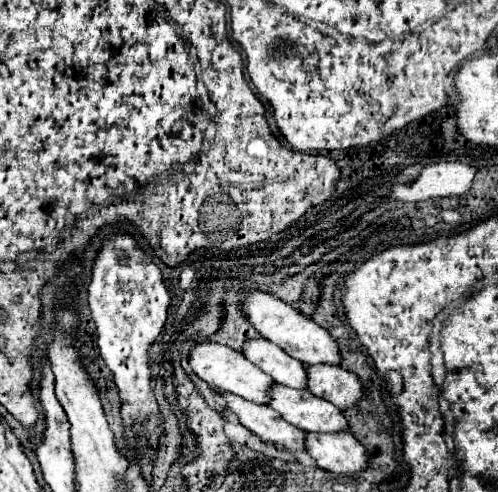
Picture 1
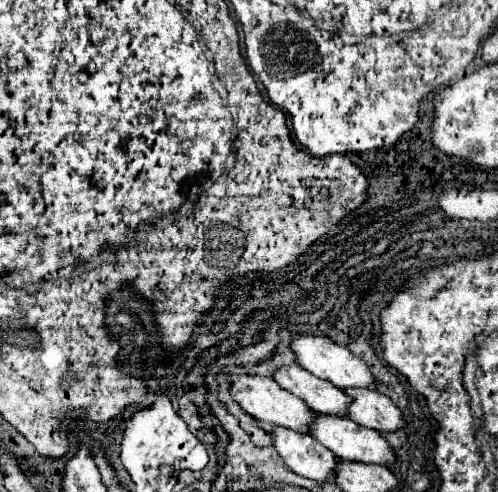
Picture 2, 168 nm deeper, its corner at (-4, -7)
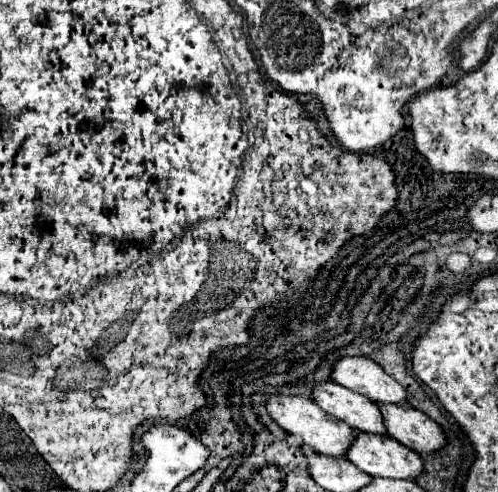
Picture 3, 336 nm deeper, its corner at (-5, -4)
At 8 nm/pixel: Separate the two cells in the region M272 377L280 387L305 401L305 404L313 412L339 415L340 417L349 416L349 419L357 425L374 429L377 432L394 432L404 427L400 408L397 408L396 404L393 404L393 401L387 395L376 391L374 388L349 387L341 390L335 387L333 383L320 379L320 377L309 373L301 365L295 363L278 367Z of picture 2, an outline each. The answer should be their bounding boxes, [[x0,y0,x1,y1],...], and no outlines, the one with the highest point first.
[[272,365,350,416],[342,387,404,432]]

